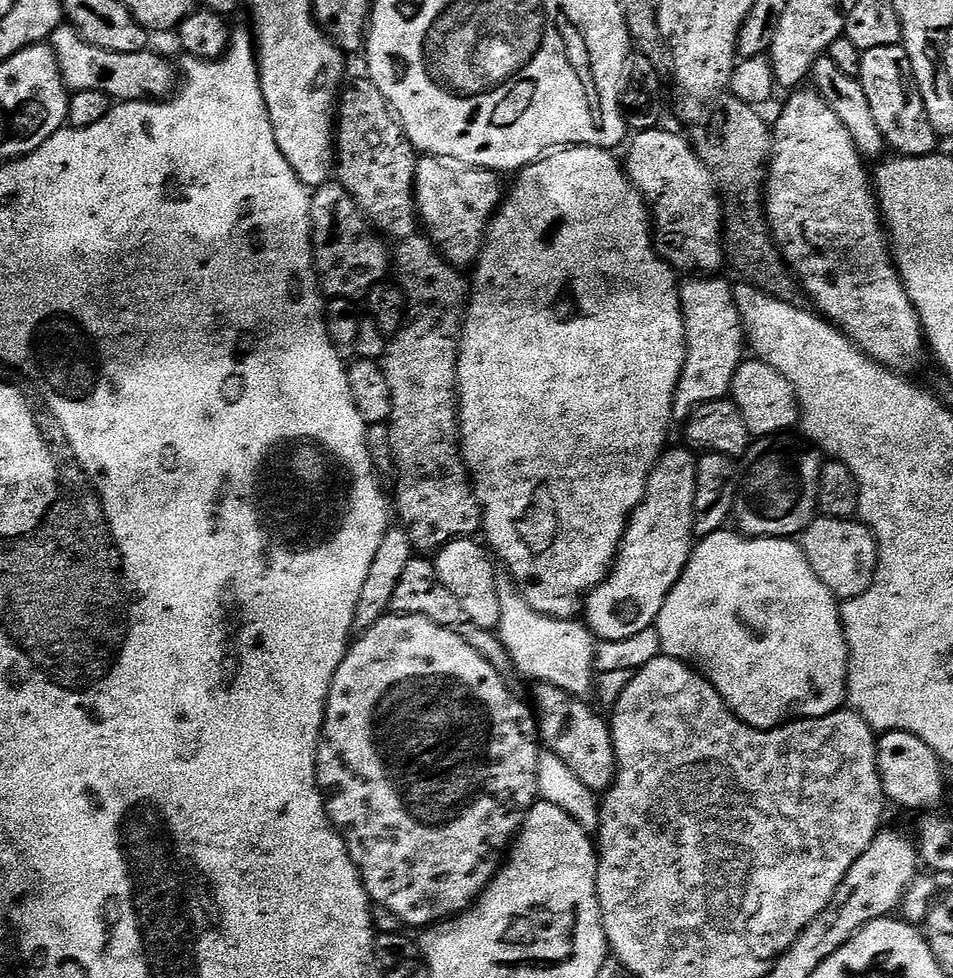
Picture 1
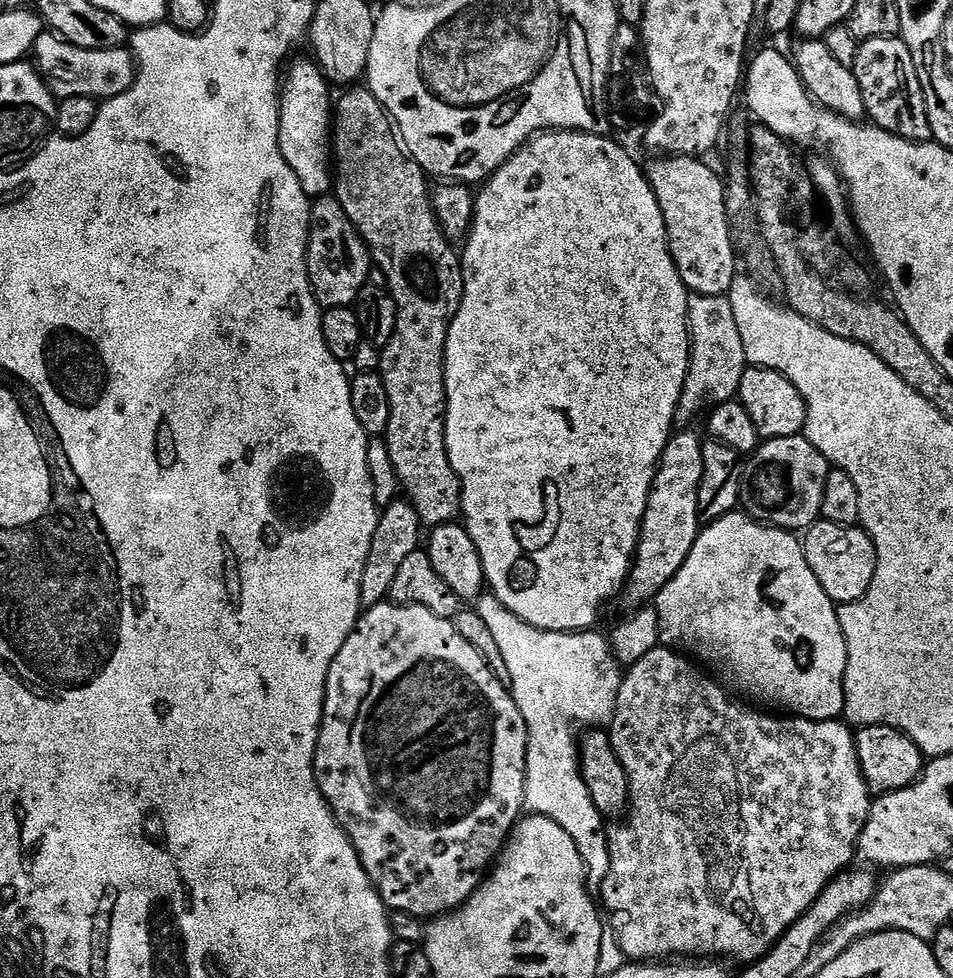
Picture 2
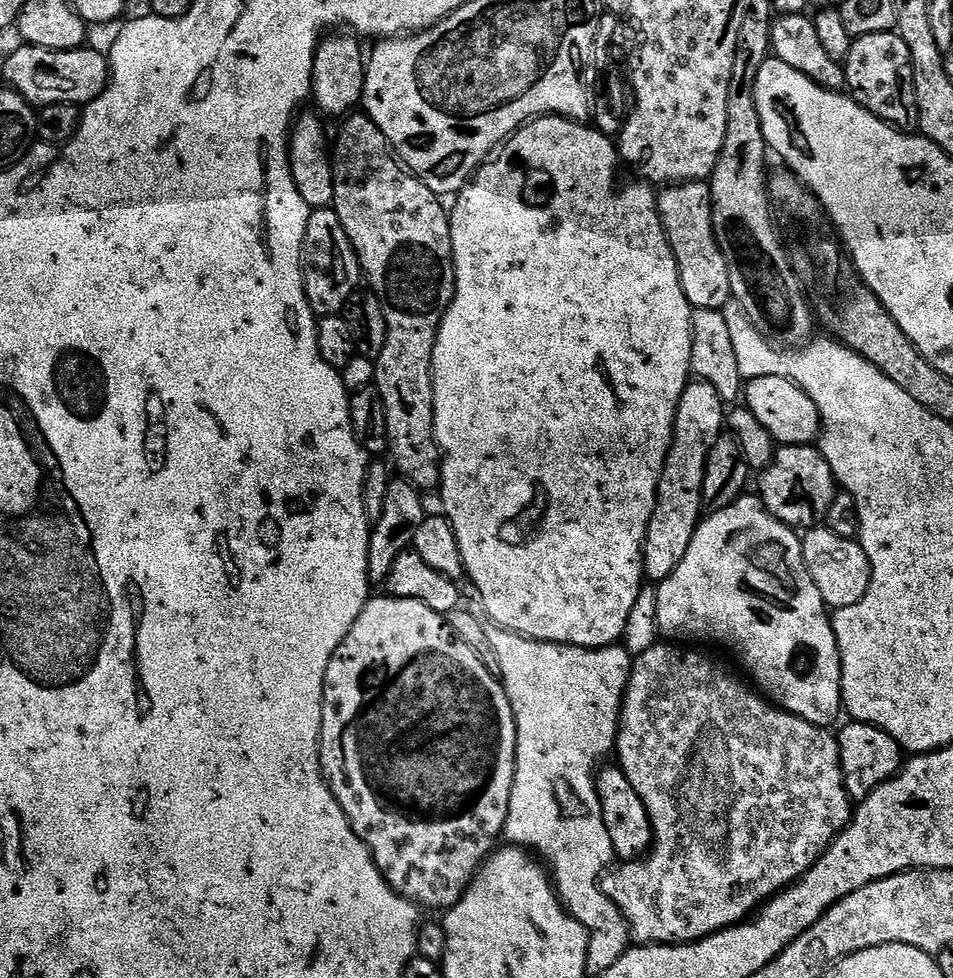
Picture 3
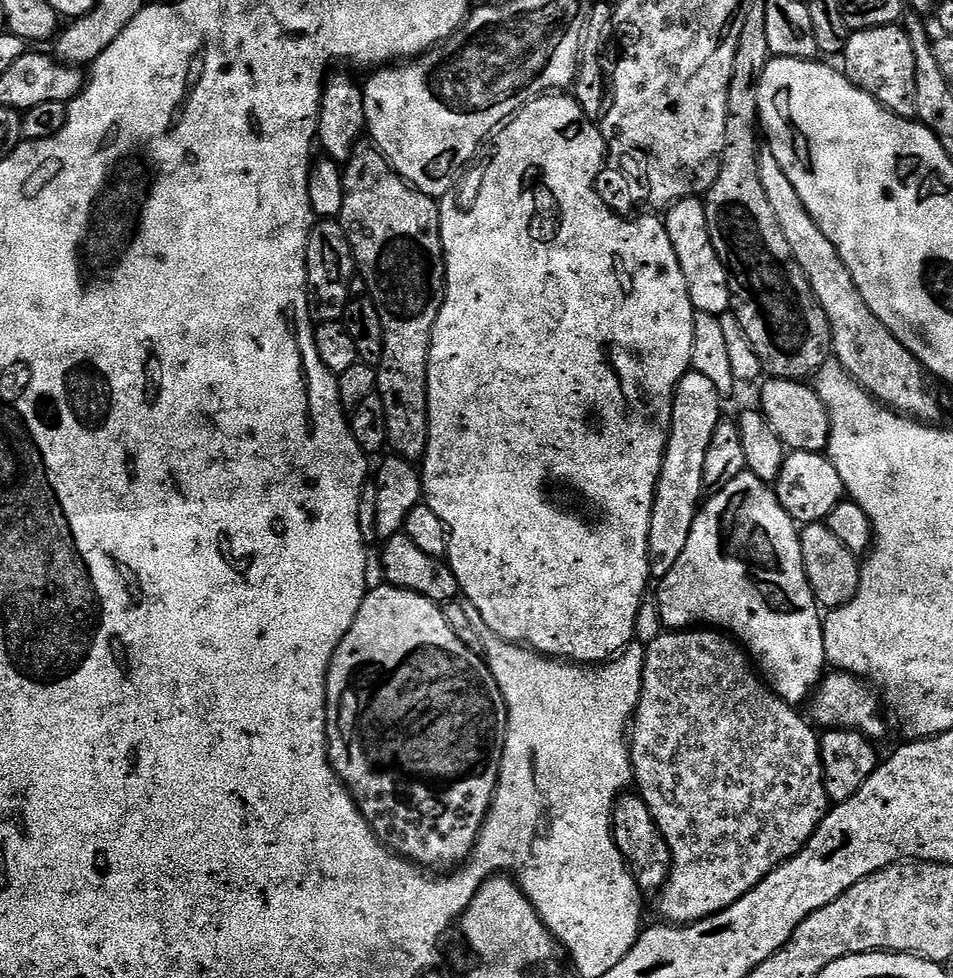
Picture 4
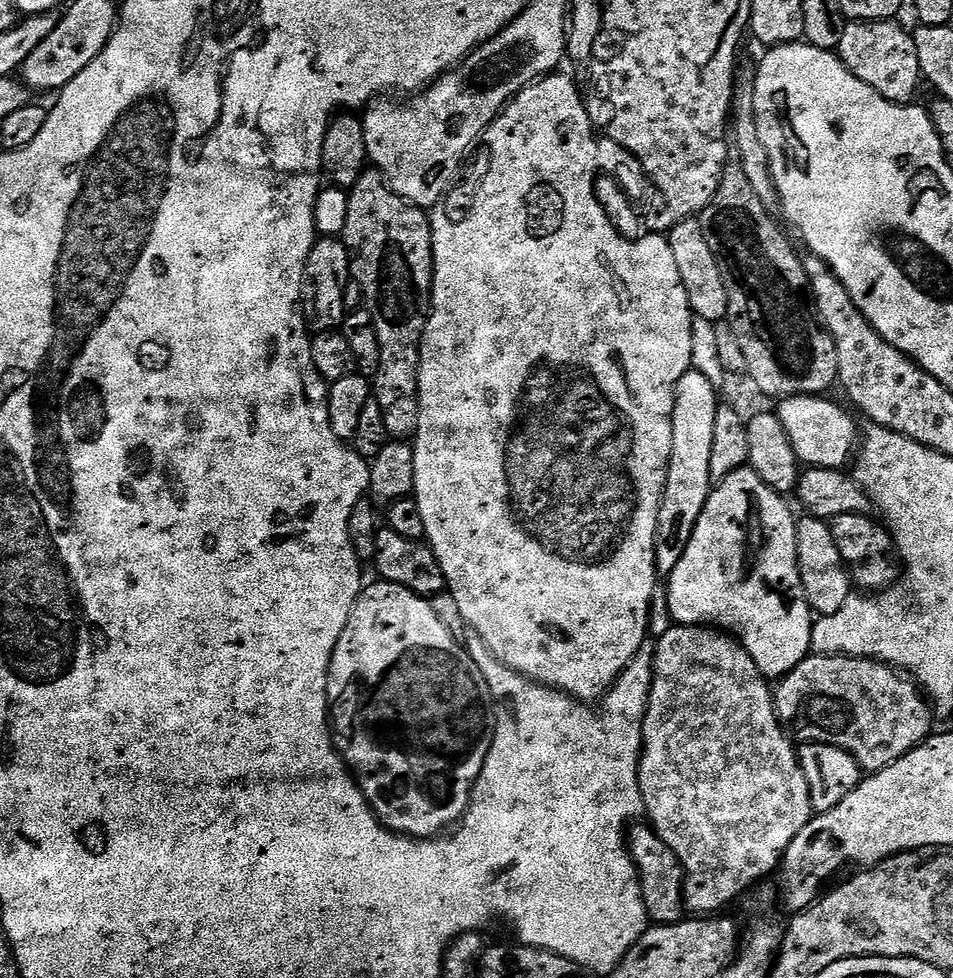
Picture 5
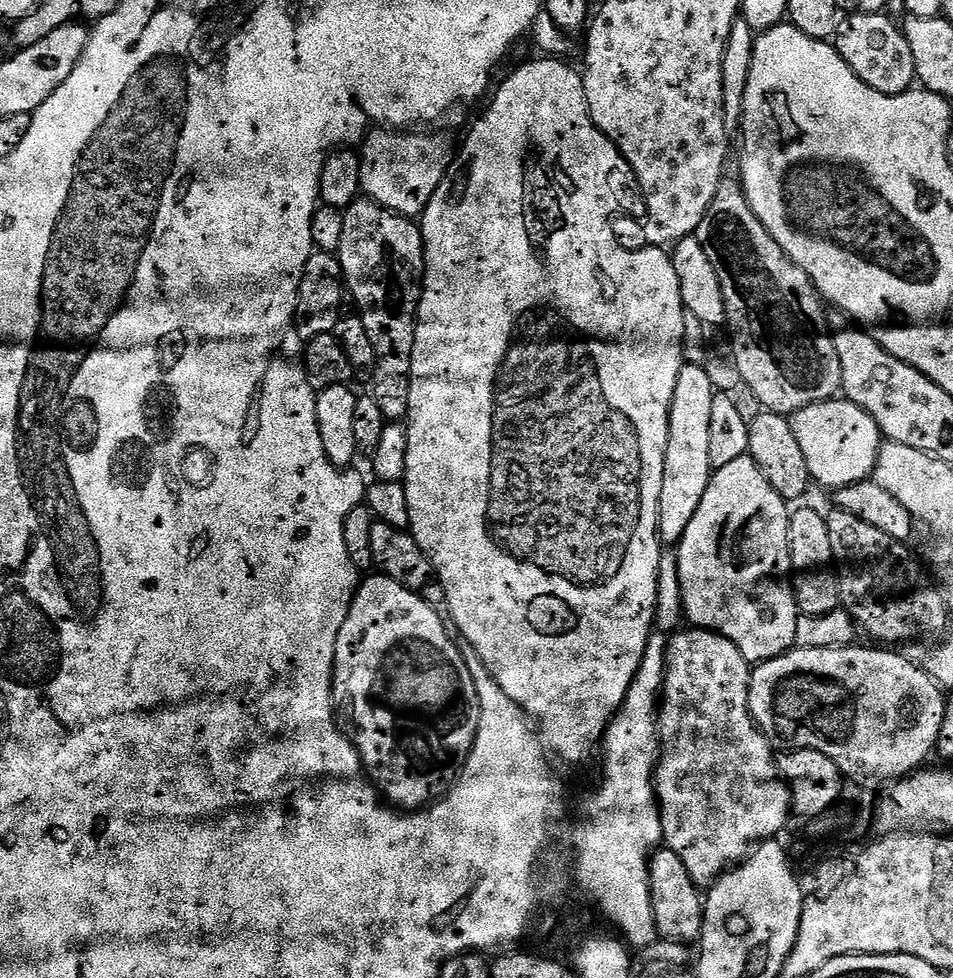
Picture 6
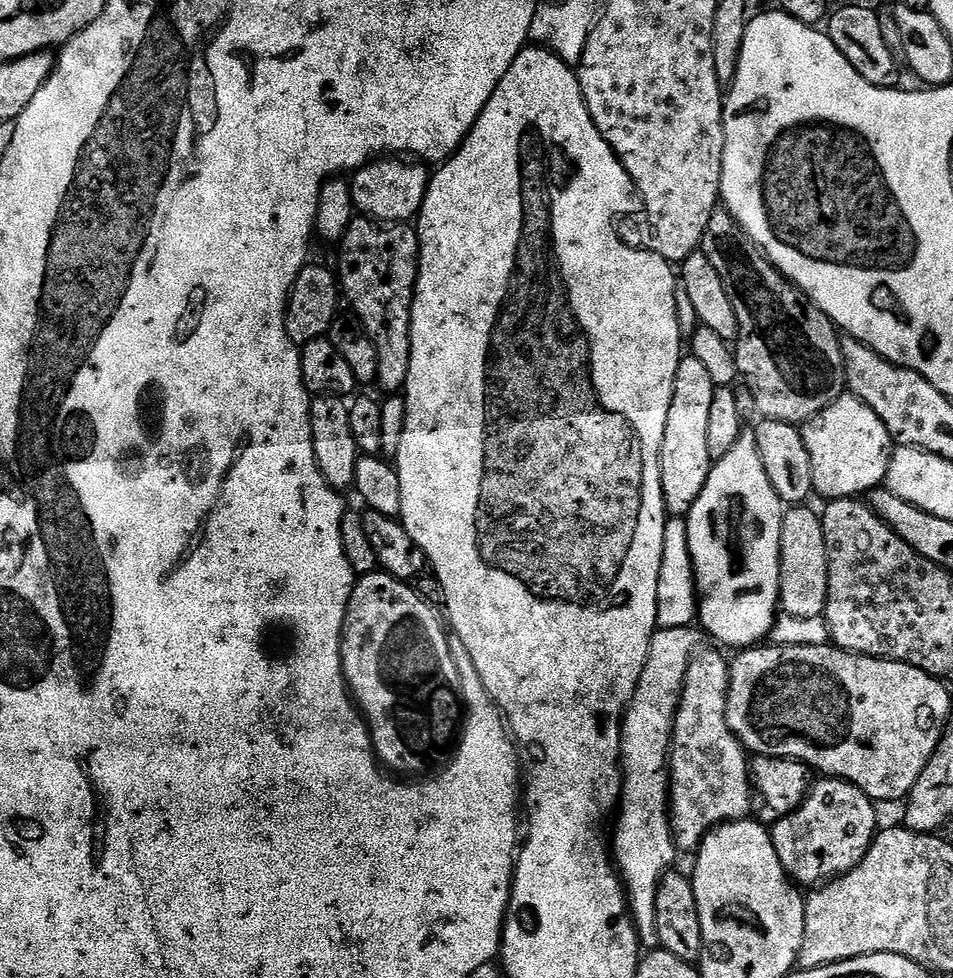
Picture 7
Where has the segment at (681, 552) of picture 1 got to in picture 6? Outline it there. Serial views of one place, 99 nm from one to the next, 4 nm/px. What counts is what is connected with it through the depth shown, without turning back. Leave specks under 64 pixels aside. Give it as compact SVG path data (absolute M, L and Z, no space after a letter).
M685 363L684 369L678 374L678 386L674 386L660 499L659 534L661 545L664 546L679 545L680 539L686 534L686 526L690 526L690 518L694 518L694 510L698 510L698 502L702 502L702 494L706 494L706 486L712 480L714 469L710 466L710 402L714 387L712 388L712 380L706 369L707 367L698 364Z

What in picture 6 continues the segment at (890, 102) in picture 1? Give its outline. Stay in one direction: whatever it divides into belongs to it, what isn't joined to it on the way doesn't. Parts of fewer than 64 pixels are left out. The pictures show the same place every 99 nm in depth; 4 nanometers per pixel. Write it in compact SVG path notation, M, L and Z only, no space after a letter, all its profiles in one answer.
M854 12L845 15L836 27L834 47L850 70L874 90L887 96L909 91L917 83L914 54L906 42L904 29L893 17L878 12Z

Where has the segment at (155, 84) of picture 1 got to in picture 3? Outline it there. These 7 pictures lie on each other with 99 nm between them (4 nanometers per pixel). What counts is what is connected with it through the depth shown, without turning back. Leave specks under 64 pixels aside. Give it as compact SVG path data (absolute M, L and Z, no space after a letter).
M33 44L20 46L17 52L12 52L8 56L8 61L4 64L4 80L7 87L12 88L22 98L26 98L33 106L43 106L45 104L79 104L87 106L94 98L107 90L110 83L110 60L107 55L95 52L91 46L75 48L69 52L59 52L49 48L39 48Z

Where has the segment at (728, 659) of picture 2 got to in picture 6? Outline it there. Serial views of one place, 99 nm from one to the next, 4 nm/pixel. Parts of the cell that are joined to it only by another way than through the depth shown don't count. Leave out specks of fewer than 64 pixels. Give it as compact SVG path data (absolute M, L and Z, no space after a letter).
M743 456L713 471L706 494L675 549L687 623L730 638L753 666L781 656L796 643L801 615L790 579L789 515L789 505L762 478L762 470L751 456Z

